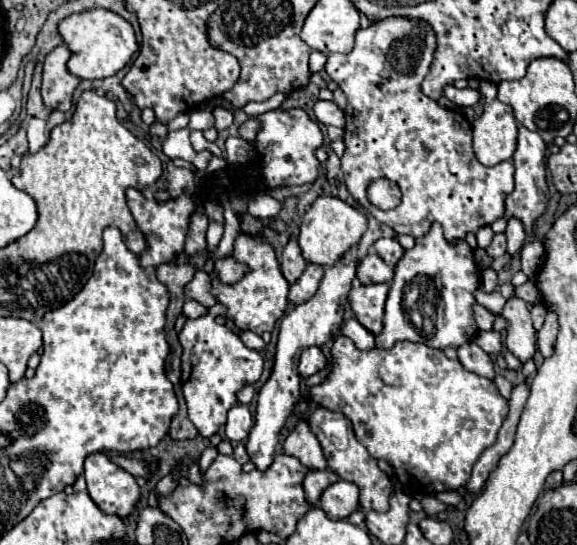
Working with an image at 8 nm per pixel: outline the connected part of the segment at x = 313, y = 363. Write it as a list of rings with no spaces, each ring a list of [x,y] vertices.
[[[309,347],[307,351],[301,353],[301,359],[299,359],[299,375],[305,379],[309,375],[315,375],[315,373],[323,371],[325,365],[327,365],[327,359],[321,353],[321,349],[319,347]]]

